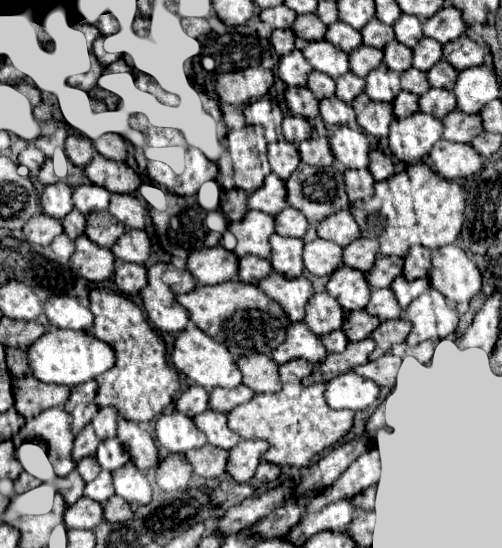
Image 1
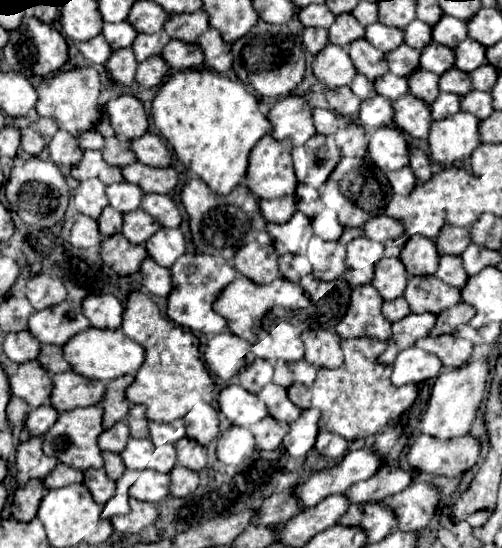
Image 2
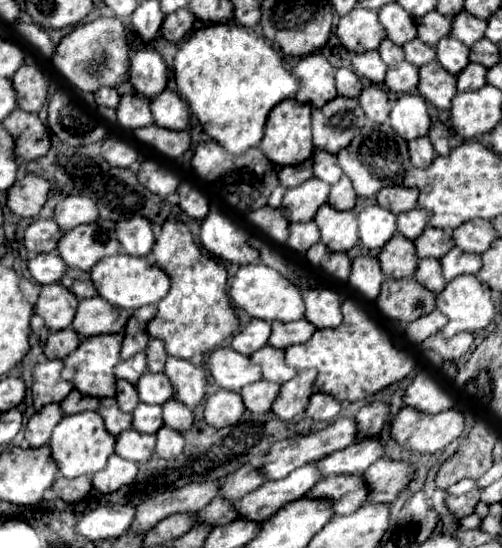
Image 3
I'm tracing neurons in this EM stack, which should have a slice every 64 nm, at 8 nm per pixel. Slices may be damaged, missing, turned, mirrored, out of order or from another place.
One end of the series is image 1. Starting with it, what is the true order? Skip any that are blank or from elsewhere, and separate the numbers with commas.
1, 2, 3

